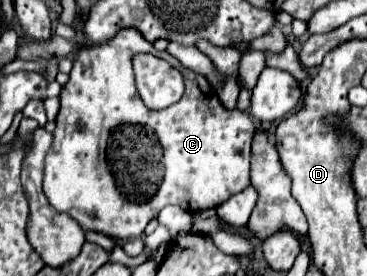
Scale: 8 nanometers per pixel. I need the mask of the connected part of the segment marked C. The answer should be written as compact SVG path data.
M124 27L112 39L84 45L78 53L74 53L70 81L60 93L60 111L56 117L52 145L44 157L42 179L44 195L56 211L74 217L86 231L98 231L120 239L140 237L150 219L154 219L166 205L178 205L184 211L194 213L218 207L232 195L250 187L250 143L254 135L252 119L240 109L224 109L214 95L210 81L204 75L182 67L166 51L164 59L178 67L184 75L186 93L178 103L162 111L146 109L134 83L132 57L136 53L158 55L152 43L146 41L134 27Z

